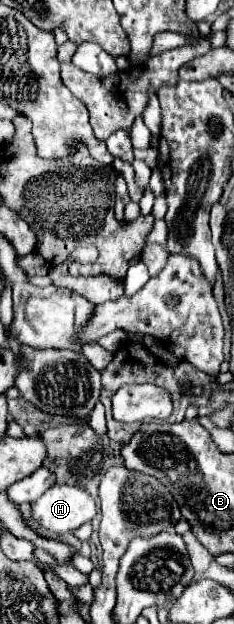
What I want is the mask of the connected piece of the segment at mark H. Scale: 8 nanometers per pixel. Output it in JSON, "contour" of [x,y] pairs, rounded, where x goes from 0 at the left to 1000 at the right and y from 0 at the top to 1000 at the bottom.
{"contour":[[[226,777],[132,809],[132,822],[184,848],[278,854],[380,838],[415,822],[415,806],[346,780]]]}

